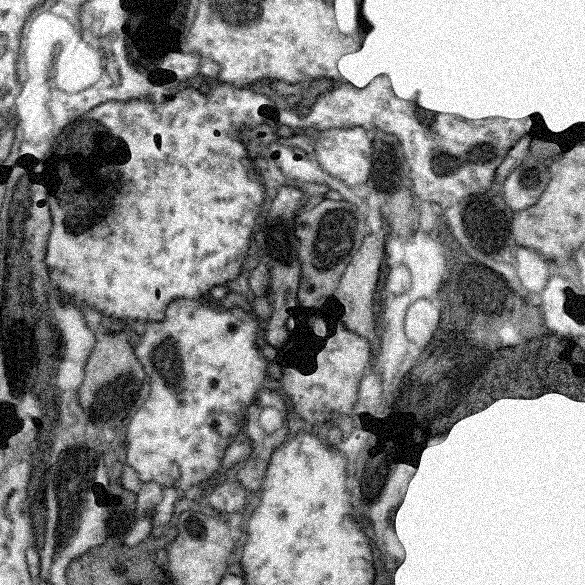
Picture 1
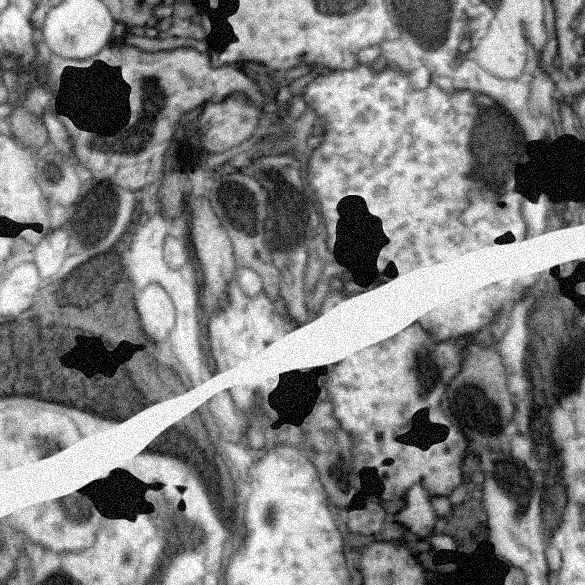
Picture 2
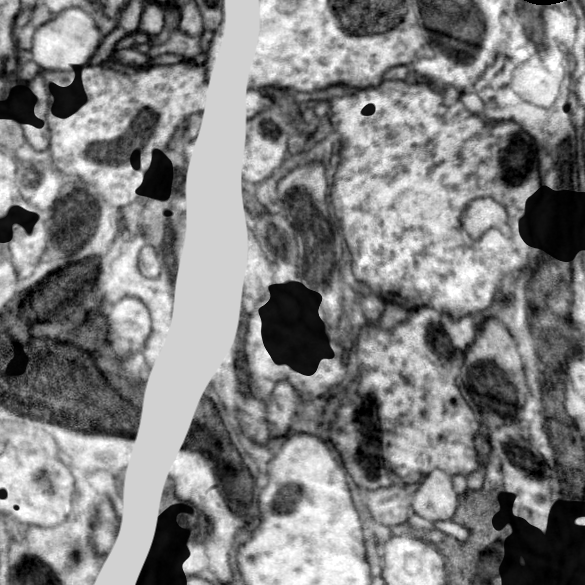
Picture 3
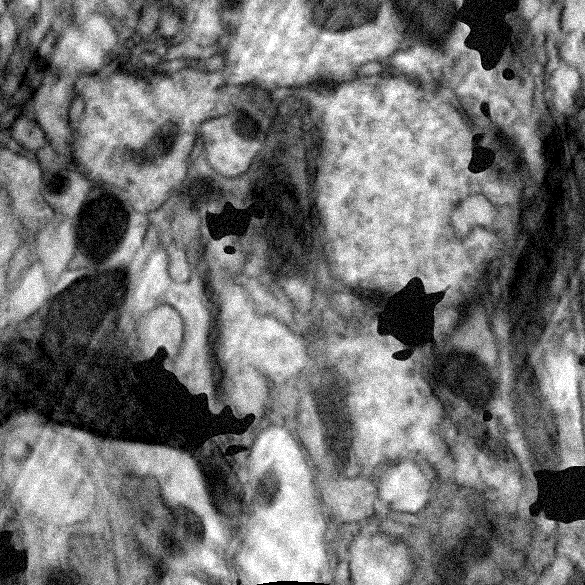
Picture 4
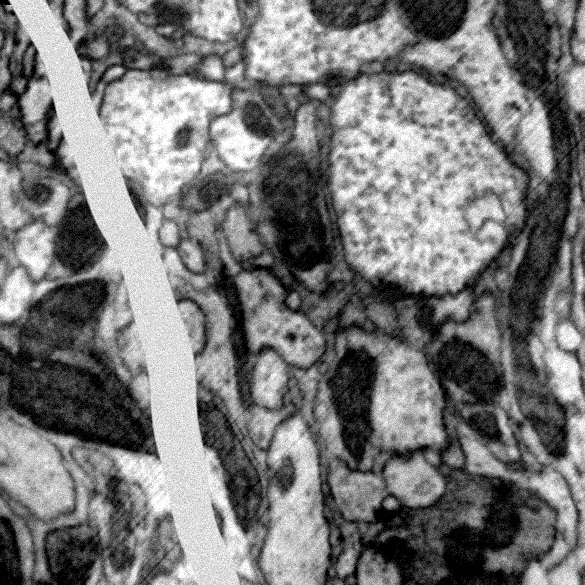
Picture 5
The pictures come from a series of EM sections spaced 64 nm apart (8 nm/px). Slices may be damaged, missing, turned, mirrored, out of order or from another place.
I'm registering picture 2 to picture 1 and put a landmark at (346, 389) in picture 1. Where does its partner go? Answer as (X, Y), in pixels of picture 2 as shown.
(241, 396)

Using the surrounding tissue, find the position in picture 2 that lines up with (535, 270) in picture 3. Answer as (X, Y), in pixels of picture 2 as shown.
(533, 284)

